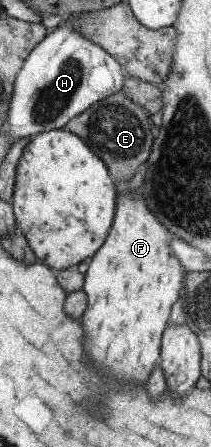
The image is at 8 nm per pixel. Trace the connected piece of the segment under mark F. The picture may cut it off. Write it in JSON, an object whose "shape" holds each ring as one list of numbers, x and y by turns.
{"shape":[[126,186,118,187,117,214,104,246,91,258,89,268,85,273,83,291,88,295,90,306,84,314,86,328,86,352,98,366,112,366,108,376,116,376,118,380,148,384,150,375,161,358,161,348,165,330,170,325,169,320,173,306,183,292,184,272,181,260,172,248,176,238,169,228,150,210,145,196,140,192,126,192]]}

